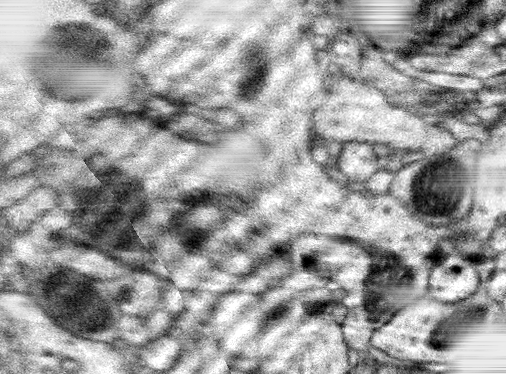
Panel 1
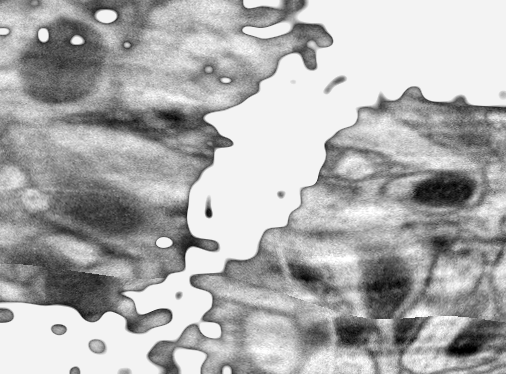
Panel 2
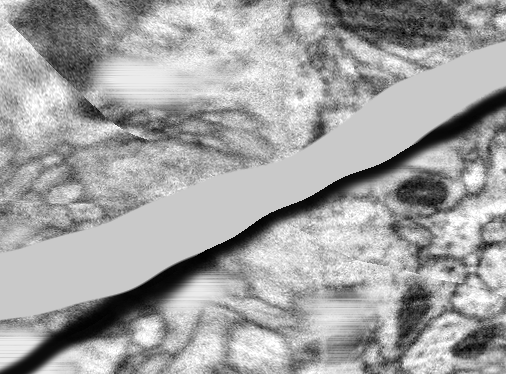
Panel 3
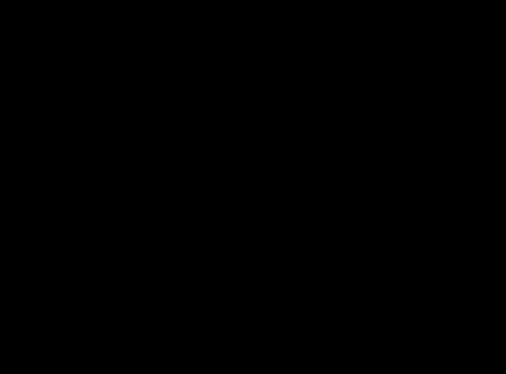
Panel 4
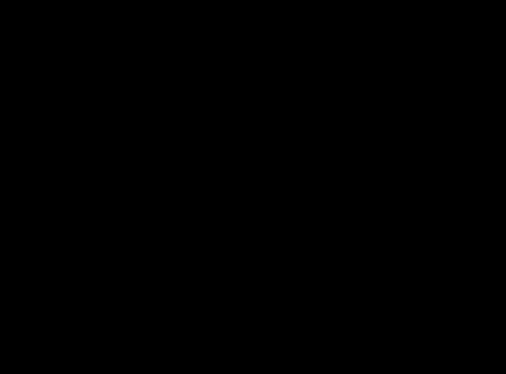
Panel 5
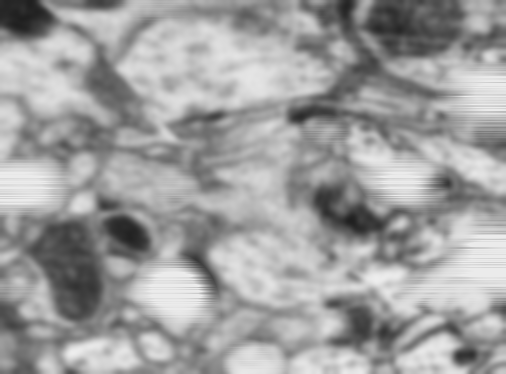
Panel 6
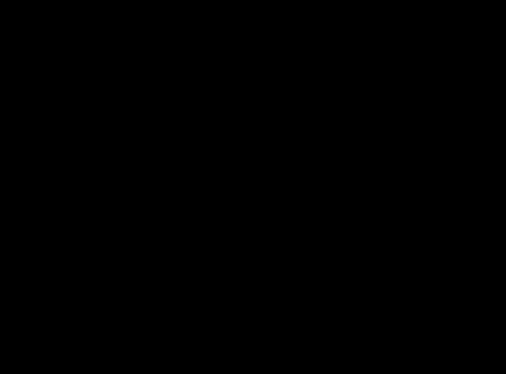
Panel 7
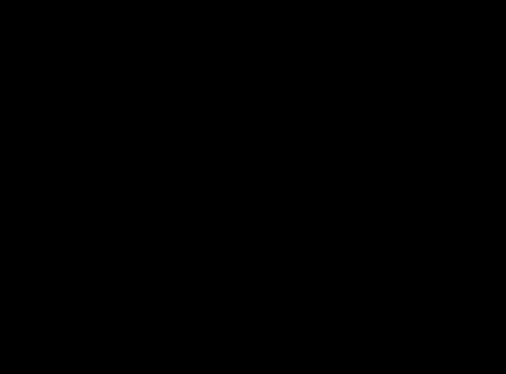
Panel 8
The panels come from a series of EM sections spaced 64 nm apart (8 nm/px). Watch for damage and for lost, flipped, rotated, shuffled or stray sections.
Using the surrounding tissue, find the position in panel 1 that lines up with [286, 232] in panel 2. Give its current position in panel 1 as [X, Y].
[305, 234]

